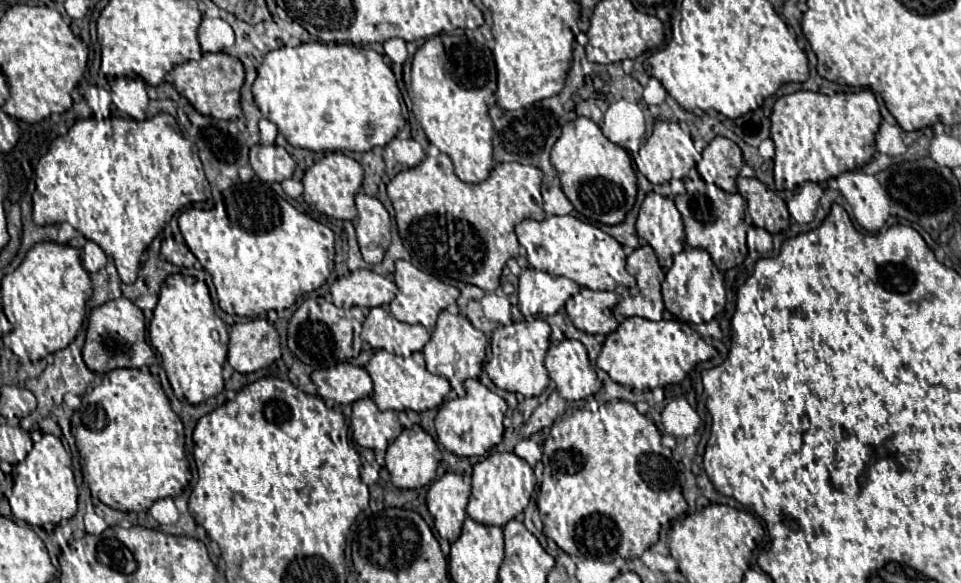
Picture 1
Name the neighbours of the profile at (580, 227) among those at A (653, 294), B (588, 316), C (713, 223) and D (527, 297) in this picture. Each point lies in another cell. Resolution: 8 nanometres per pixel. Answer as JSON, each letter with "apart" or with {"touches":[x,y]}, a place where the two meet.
{"A":{"touches":[629,272]},"B":{"touches":[598,289]},"C":"apart","D":{"touches":[555,274]}}

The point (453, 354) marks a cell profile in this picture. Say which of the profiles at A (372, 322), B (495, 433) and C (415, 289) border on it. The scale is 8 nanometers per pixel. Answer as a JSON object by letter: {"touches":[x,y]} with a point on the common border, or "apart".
{"A":{"touches":[427,341]},"B":{"touches":[464,386]},"C":{"touches":[437,318]}}

